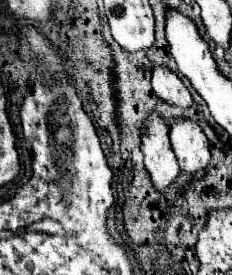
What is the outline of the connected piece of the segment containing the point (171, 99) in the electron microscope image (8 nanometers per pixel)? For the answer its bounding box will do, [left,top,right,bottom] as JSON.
[152,66,192,108]

